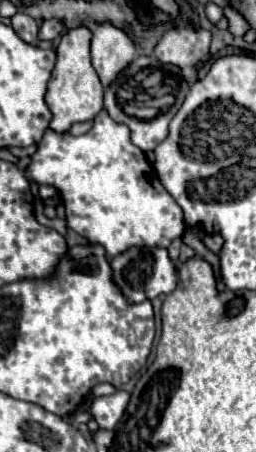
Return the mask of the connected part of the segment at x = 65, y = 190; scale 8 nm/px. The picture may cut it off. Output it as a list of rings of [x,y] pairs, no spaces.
[[[106,109],[96,115],[86,135],[60,135],[48,129],[32,155],[26,177],[54,185],[64,199],[68,227],[90,243],[102,245],[110,259],[132,245],[168,247],[172,239],[184,235],[182,209],[152,173],[144,153],[132,145],[130,129],[112,121]]]

